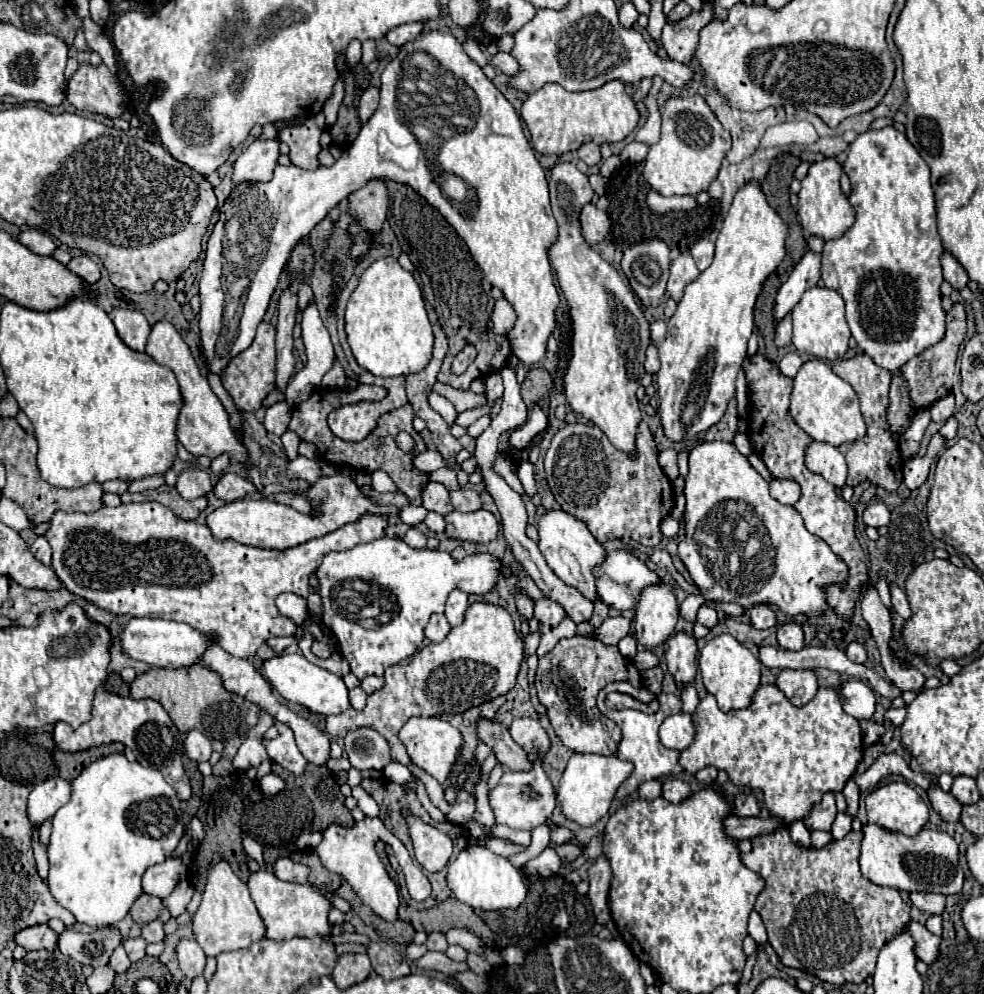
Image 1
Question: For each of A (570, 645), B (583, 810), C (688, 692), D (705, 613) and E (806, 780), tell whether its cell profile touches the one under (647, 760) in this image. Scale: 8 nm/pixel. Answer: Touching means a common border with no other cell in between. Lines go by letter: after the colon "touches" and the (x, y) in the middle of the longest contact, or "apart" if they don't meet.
A: touches (609, 717)
B: touches (630, 772)
C: touches (681, 702)
D: apart
E: touches (680, 764)

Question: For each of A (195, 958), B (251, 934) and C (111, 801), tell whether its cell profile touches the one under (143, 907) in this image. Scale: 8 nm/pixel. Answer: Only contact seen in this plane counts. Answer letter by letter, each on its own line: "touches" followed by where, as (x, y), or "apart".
A: apart
B: apart
C: touches (134, 901)

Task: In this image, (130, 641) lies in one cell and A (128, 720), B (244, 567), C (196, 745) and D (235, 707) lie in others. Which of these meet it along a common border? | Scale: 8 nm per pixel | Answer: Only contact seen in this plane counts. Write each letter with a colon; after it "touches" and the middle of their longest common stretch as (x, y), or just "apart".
A: apart
B: touches (175, 621)
C: apart
D: touches (175, 667)

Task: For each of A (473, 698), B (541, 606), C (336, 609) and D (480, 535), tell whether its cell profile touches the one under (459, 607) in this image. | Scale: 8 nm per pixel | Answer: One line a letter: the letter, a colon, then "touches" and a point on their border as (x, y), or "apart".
A: touches (463, 618)
B: apart
C: touches (450, 592)
D: apart

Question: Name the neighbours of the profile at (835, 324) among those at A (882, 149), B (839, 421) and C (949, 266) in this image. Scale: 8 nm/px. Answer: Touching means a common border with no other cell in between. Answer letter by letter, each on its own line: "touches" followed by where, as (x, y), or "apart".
A: touches (844, 307)
B: touches (819, 359)
C: apart

